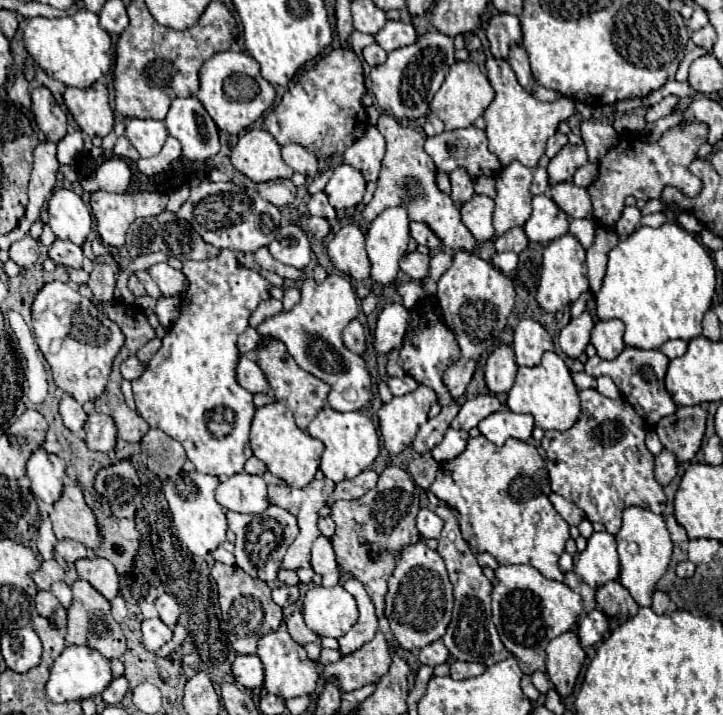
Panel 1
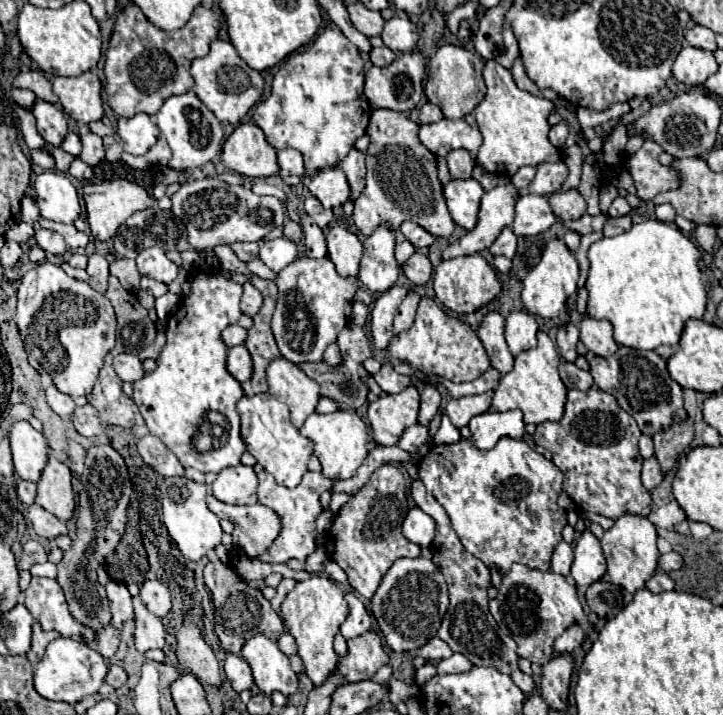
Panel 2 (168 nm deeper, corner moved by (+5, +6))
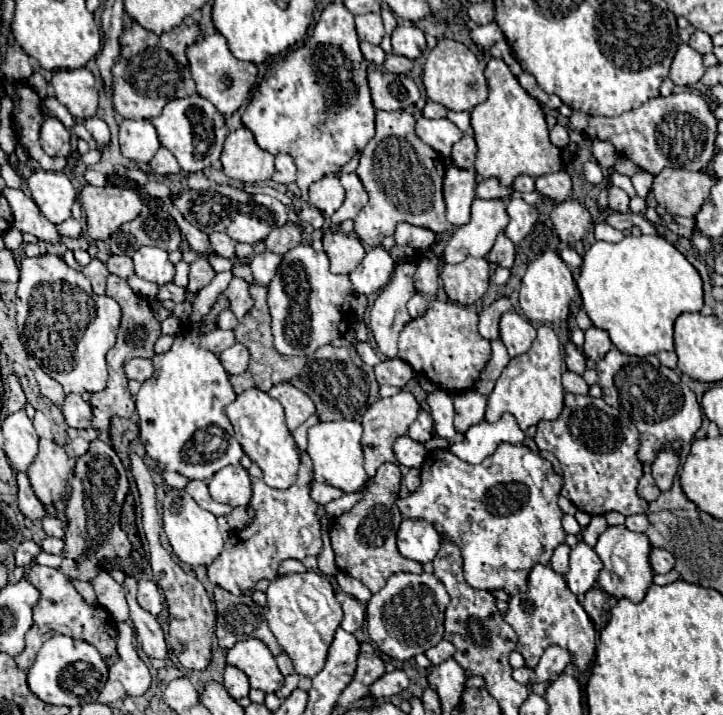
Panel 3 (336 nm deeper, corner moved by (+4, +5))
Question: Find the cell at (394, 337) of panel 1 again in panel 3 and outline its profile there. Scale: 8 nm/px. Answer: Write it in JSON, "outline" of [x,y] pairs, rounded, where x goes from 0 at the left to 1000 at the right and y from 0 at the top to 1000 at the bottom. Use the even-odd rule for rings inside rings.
{"outline":[[[573,365],[548,371],[539,396],[528,404],[512,435],[512,460],[517,466],[523,488],[539,502],[548,499],[550,469],[567,449],[562,424],[575,410],[570,396],[573,382],[575,382]]]}

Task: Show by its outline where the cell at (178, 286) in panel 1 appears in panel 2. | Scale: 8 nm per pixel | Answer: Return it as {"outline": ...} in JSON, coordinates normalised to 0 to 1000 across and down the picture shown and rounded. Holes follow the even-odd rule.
{"outline":[[[220,344],[195,350],[187,364],[195,386],[223,392],[228,397],[237,397],[248,383],[248,375],[228,358],[228,350]]]}

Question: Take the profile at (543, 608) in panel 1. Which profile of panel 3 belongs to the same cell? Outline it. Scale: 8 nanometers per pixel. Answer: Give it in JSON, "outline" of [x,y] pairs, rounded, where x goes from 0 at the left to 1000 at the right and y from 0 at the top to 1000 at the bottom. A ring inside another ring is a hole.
{"outline":[[[741,790],[730,804],[728,827],[716,827],[703,838],[703,852],[694,860],[697,869],[714,883],[716,905],[714,910],[728,922],[730,933],[741,933],[750,913],[761,902],[775,902],[791,913],[791,924],[811,936],[822,916],[824,883],[808,849],[799,843],[797,832],[786,824],[783,810],[772,804],[761,790]]]}

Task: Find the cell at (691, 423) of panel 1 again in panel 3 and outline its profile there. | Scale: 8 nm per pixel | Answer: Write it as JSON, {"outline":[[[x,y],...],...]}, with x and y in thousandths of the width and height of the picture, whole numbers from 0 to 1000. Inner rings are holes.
{"outline":[[[921,625],[907,636],[907,642],[902,648],[902,664],[905,664],[913,687],[927,684],[927,678],[932,673],[932,664],[938,659],[938,650],[941,650],[938,631],[932,631],[929,625]]]}

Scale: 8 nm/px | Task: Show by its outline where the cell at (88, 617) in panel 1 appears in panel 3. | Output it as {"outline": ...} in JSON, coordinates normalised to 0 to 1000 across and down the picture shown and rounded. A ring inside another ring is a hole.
{"outline":[[[127,617],[124,628],[119,636],[113,636],[105,648],[102,656],[102,670],[97,673],[97,695],[94,695],[94,706],[91,706],[91,723],[94,723],[94,740],[91,740],[91,751],[89,751],[89,771],[86,771],[86,793],[83,799],[91,804],[94,813],[100,810],[111,810],[124,815],[133,804],[136,804],[136,787],[138,782],[144,782],[144,776],[180,776],[180,757],[174,751],[174,745],[166,737],[166,715],[172,706],[172,695],[177,692],[177,670],[174,670],[174,656],[166,645],[166,639],[158,645],[152,639],[163,639],[160,631],[141,620],[141,617]]]}

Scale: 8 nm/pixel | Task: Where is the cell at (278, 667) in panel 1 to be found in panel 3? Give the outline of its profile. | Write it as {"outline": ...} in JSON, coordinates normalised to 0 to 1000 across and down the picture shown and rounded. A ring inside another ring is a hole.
{"outline":[[[337,894],[326,899],[315,910],[313,924],[315,930],[335,936],[346,950],[346,961],[351,964],[382,969],[393,958],[393,944],[387,941],[379,916],[360,894]]]}

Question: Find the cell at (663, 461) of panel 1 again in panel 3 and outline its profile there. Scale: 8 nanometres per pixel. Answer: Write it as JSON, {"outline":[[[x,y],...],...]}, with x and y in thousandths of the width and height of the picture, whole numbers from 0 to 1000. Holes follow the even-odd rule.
{"outline":[[[891,662],[888,664],[888,670],[885,670],[885,676],[882,676],[882,690],[899,703],[899,701],[905,701],[910,692],[913,692],[913,684],[907,681],[907,673],[905,673],[905,667],[899,664],[899,662]]]}

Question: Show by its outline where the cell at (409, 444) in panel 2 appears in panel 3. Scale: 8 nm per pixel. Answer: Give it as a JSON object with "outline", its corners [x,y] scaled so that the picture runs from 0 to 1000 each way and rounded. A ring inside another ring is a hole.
{"outline":[[[556,608],[545,617],[545,634],[553,650],[559,653],[581,653],[589,639],[589,625],[578,617],[573,617],[564,608]]]}

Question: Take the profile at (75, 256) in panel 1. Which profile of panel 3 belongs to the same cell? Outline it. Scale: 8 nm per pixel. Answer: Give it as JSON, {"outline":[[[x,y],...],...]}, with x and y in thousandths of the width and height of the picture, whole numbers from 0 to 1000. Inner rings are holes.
{"outline":[[[6,264],[6,273],[17,290],[19,298],[19,317],[30,326],[44,326],[50,329],[55,337],[80,343],[83,340],[83,329],[77,323],[77,317],[61,306],[61,301],[55,298],[55,292],[50,290],[50,284],[25,264]]]}

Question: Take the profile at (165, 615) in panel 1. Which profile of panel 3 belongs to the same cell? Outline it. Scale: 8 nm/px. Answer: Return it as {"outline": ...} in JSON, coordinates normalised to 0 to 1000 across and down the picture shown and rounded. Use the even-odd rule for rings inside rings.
{"outline":[[[194,810],[191,813],[191,843],[205,857],[219,860],[224,855],[224,827],[221,827],[221,821],[207,810]]]}

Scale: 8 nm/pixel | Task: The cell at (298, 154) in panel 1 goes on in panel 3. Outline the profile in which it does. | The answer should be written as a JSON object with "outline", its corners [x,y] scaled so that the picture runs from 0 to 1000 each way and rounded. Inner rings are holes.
{"outline":[[[382,217],[382,242],[376,245],[382,256],[404,256],[409,253],[409,228],[401,217]]]}

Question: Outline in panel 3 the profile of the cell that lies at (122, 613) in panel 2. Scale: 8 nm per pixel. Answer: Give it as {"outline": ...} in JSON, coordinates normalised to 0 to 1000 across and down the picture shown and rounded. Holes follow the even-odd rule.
{"outline":[[[177,869],[163,871],[160,883],[166,922],[152,933],[152,950],[166,952],[177,972],[199,972],[199,966],[207,961],[207,938],[185,910],[183,874]]]}

